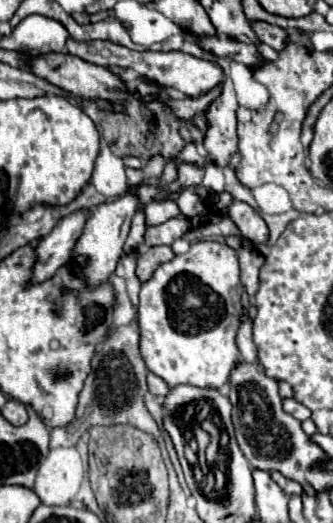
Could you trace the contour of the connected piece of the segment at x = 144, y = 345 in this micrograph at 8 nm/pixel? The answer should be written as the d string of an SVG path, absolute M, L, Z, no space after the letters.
M196 242L192 244L190 252L182 254L182 256L174 256L170 262L158 266L158 270L154 272L154 276L142 284L142 290L140 290L140 304L138 304L138 328L140 328L140 354L142 354L142 360L146 364L146 368L160 376L170 388L174 386L180 386L180 384L190 384L190 386L198 386L198 388L214 388L214 390L220 390L228 380L230 380L230 374L232 370L236 368L238 360L240 360L240 352L238 352L238 346L234 342L236 338L236 330L240 326L240 320L238 316L242 314L242 304L240 304L240 296L244 292L244 286L240 282L240 270L238 270L238 258L236 258L236 252L232 248L228 248L226 244L220 244L220 242Z

